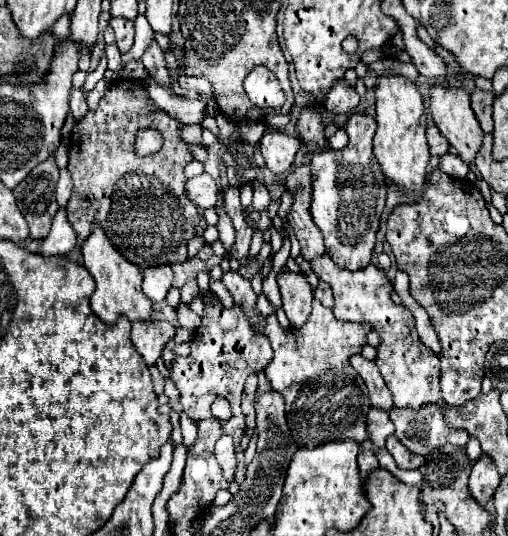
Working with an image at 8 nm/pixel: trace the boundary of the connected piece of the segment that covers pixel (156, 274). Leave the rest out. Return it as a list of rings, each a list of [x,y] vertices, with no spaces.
[[[148,266],[144,268],[144,282],[142,282],[142,290],[144,294],[154,300],[154,302],[162,302],[166,298],[168,288],[172,286],[172,270],[170,266]]]

